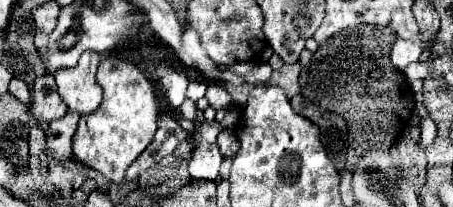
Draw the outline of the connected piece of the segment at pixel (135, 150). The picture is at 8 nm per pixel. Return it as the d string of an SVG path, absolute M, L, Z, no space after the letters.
M103 58L97 70L97 82L103 88L103 102L93 112L79 120L73 140L73 156L107 176L113 184L121 184L131 162L151 144L157 130L157 102L153 84L139 68L119 58Z

